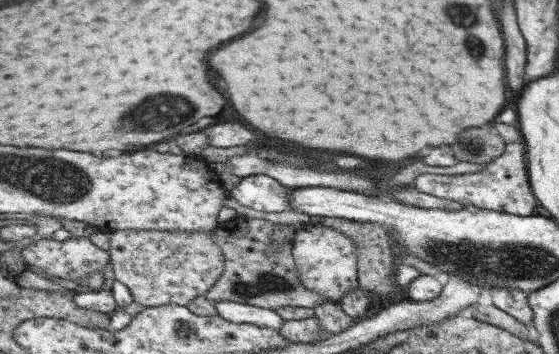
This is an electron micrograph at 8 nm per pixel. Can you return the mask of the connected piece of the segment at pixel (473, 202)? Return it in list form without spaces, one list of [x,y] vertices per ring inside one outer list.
[[[522,143],[505,144],[502,154],[489,163],[485,163],[485,167],[478,172],[453,176],[424,173],[413,180],[412,186],[422,194],[458,201],[464,206],[475,206],[477,209],[493,210],[516,216],[534,214],[532,210],[537,205],[537,200],[533,197],[528,182]]]

